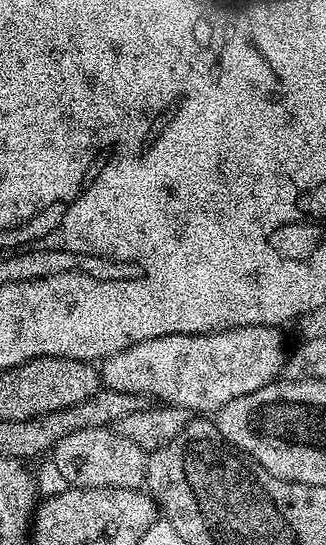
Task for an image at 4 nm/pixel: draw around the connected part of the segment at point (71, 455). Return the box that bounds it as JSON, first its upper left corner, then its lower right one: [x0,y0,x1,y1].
[50,428,146,488]

